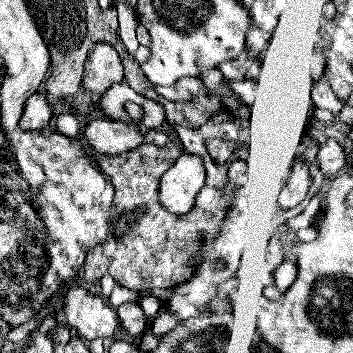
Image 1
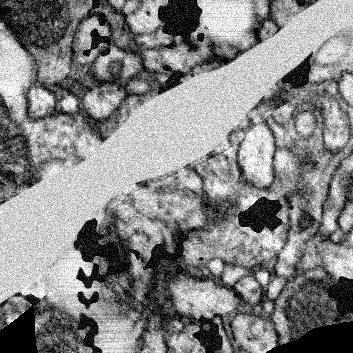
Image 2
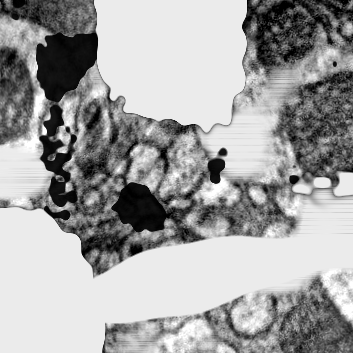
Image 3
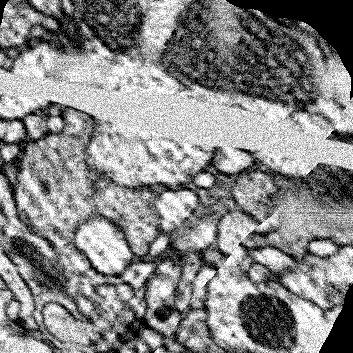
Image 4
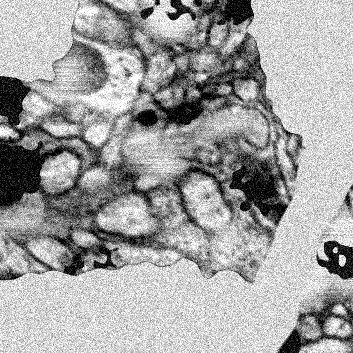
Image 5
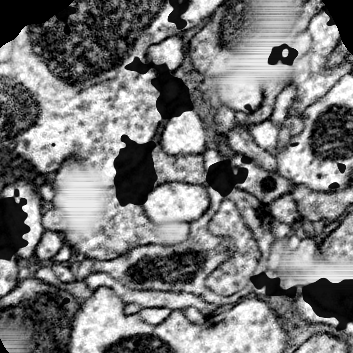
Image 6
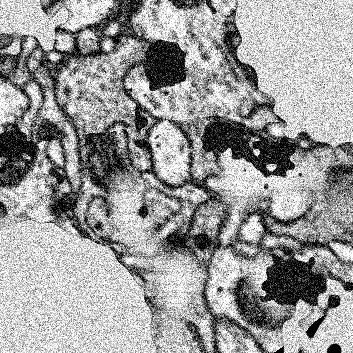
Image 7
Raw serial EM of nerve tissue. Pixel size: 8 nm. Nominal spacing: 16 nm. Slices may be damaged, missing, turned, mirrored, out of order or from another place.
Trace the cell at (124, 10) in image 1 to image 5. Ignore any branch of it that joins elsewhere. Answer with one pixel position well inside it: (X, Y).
(61, 127)

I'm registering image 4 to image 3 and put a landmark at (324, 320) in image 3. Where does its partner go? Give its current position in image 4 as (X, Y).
(330, 170)

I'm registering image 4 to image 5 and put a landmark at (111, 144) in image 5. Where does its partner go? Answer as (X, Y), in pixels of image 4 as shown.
(191, 273)

